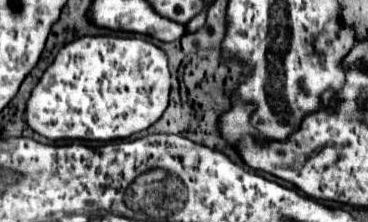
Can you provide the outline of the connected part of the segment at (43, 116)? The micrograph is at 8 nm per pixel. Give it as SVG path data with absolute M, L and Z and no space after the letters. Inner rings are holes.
M82 36L60 48L54 62L32 90L26 106L26 122L34 132L50 140L110 142L152 126L166 110L170 91L171 75L166 54L151 41L138 36Z

